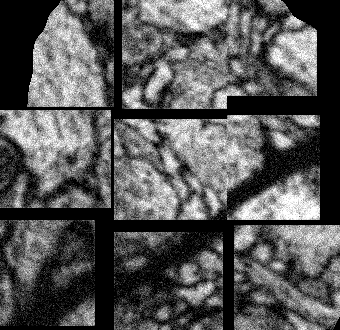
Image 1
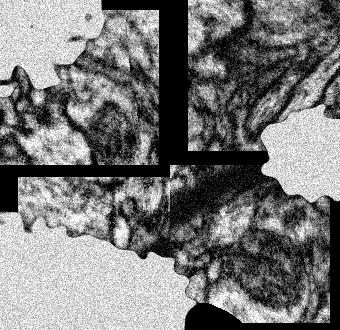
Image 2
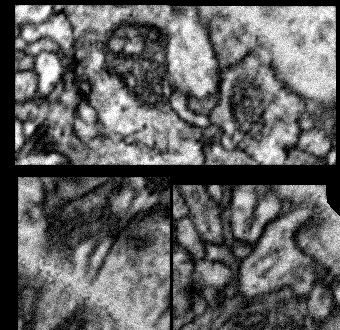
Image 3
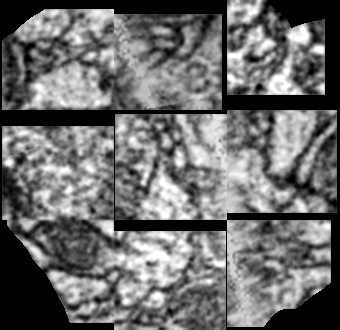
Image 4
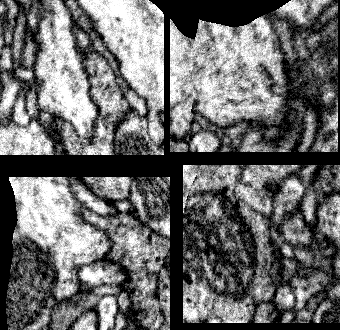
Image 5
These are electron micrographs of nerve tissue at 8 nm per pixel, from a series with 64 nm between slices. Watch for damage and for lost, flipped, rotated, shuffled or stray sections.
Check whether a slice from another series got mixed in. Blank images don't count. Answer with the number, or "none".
4

